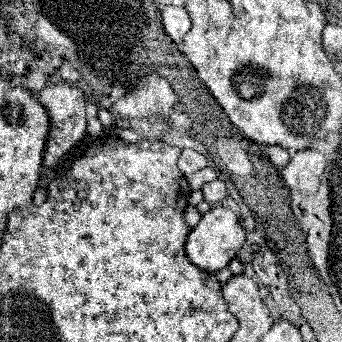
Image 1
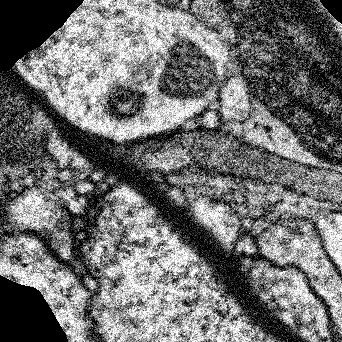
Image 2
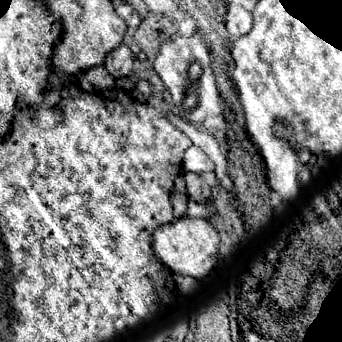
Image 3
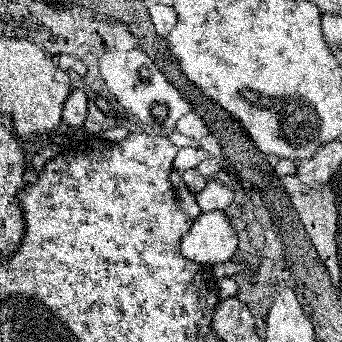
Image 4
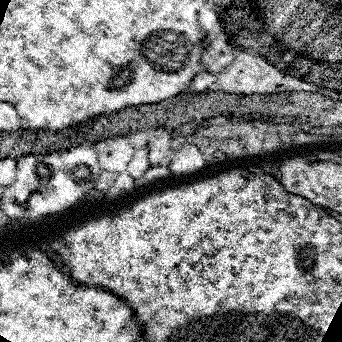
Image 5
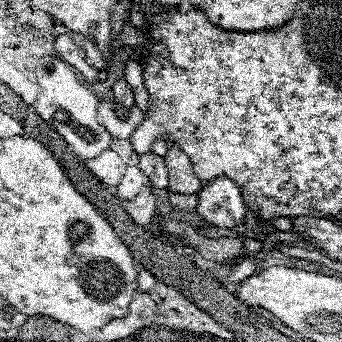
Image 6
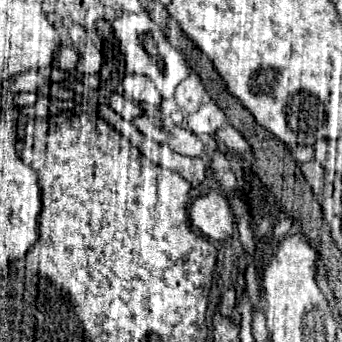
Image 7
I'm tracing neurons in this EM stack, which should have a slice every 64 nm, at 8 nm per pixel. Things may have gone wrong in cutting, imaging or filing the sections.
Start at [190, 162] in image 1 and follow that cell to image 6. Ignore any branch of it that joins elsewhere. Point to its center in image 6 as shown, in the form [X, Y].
[131, 183]

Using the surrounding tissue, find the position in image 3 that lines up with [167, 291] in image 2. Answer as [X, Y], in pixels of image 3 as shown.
[50, 179]

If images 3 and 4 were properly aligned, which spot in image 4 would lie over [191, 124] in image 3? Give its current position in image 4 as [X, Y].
[167, 131]

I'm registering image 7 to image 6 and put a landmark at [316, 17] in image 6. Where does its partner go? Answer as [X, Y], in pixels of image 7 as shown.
[11, 280]

